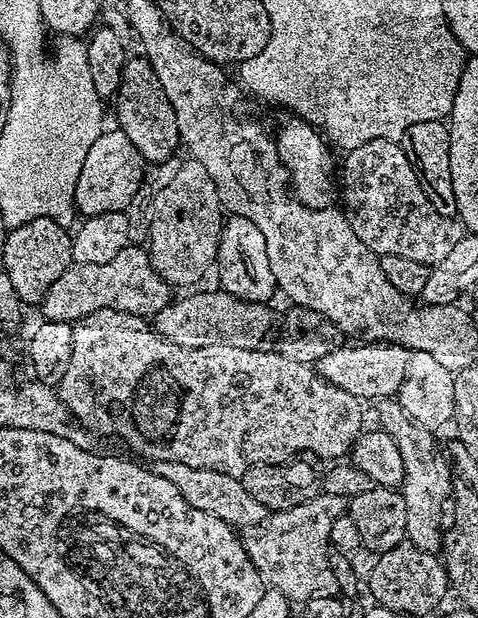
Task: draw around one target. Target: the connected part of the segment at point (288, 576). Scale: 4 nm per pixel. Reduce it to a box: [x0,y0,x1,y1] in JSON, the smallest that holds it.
[246,492,344,602]

